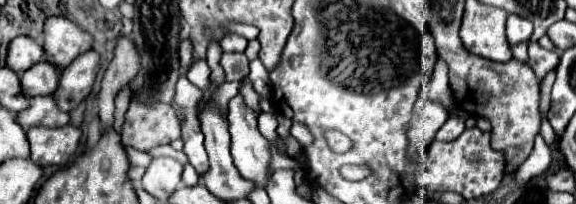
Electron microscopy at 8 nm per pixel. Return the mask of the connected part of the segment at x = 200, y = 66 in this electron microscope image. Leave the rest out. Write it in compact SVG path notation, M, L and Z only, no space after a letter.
M197 59L197 61L191 65L191 69L189 69L189 73L187 73L187 79L189 79L193 85L197 85L201 91L205 91L205 89L209 87L209 75L211 75L211 69L209 69L207 61L205 61L205 59Z

